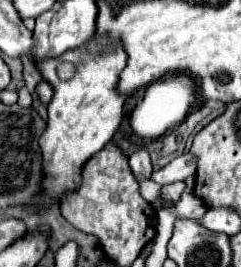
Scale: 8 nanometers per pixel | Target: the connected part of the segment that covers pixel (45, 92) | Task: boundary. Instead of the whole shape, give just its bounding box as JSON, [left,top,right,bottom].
[36,79,54,105]

